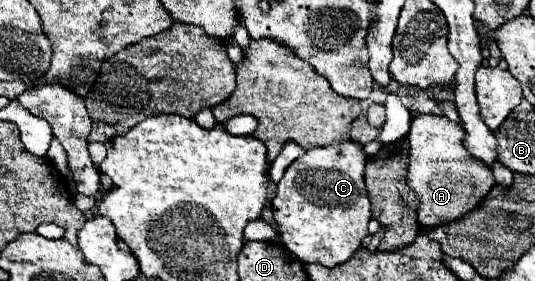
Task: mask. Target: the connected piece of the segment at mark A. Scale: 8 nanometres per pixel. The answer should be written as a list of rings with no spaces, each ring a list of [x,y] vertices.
[[[418,115],[408,133],[408,183],[420,195],[422,227],[438,227],[470,213],[496,183],[492,171],[480,159],[474,159],[464,147],[464,129],[444,115]]]

